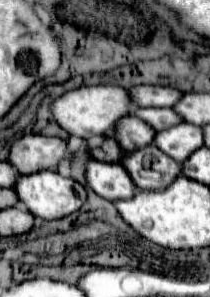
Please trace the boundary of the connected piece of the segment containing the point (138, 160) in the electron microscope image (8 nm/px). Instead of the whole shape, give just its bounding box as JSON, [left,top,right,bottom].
[121,146,181,190]

